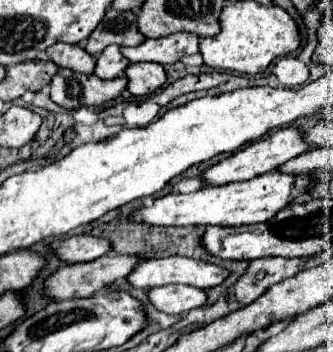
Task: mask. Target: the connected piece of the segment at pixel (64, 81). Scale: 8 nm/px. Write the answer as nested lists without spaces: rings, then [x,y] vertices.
[[[59,69],[51,81],[51,101],[59,107],[71,111],[83,107],[99,107],[107,101],[119,97],[125,87],[125,77],[115,77],[109,81],[99,79],[97,75],[85,75],[71,69]]]

